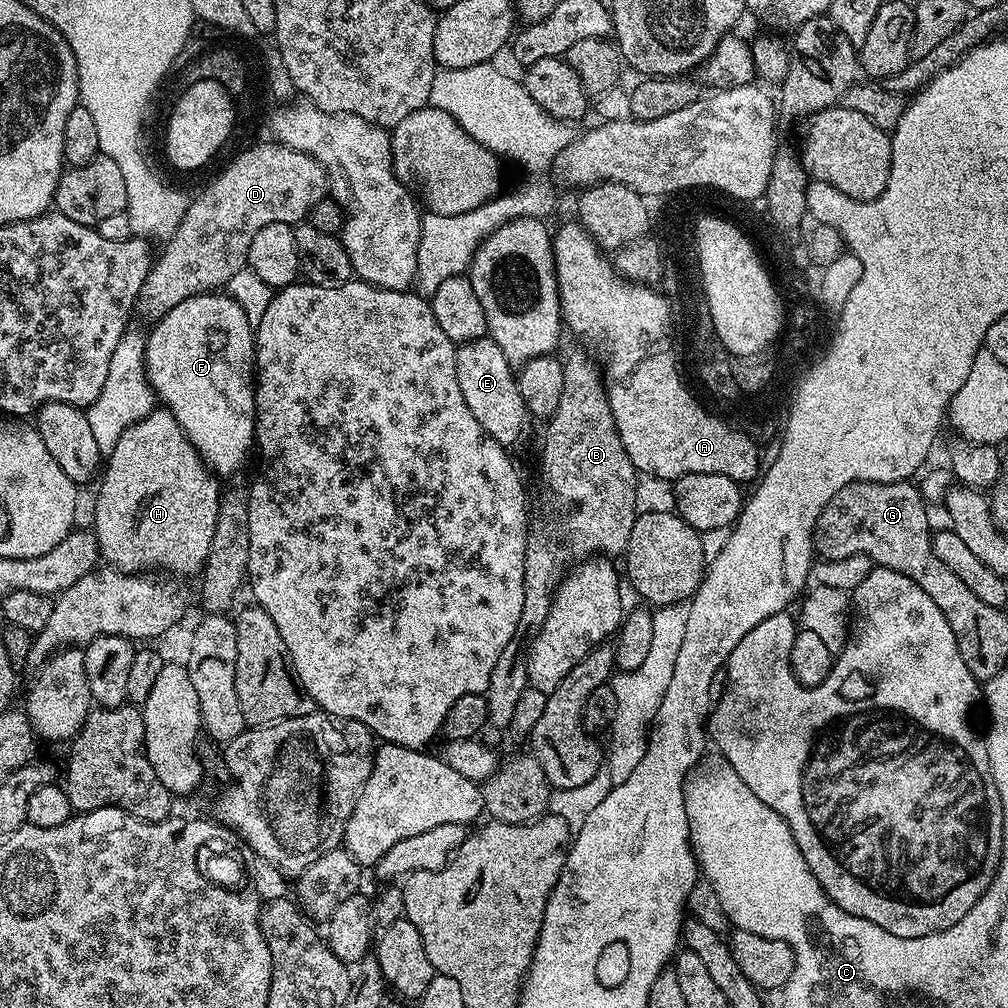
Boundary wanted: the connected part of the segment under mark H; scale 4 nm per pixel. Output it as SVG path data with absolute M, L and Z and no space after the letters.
M163 406L154 407L147 416L142 417L141 420L129 426L121 434L112 452L107 453L106 463L103 465L102 475L99 480L100 489L96 492L96 509L92 512L92 520L96 523L94 525L96 544L100 547L100 556L105 565L133 574L139 573L141 570L156 570L152 568L169 568L170 571L177 572L180 576L192 576L195 572L197 575L203 569L204 559L206 559L210 550L210 538L214 538L214 522L218 518L222 488L216 485L218 483L217 477L210 471L203 458L198 455L195 446L186 438L182 426L178 426L174 414L170 414L167 408Z

